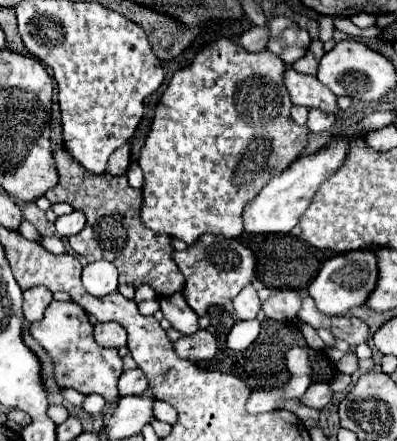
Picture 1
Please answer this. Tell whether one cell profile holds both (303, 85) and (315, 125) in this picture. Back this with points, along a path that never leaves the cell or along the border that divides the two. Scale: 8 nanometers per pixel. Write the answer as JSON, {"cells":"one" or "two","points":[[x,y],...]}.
{"cells":"two","points":[[309,109],[320,109],[322,112],[330,113],[331,115],[334,115],[338,118]]}

